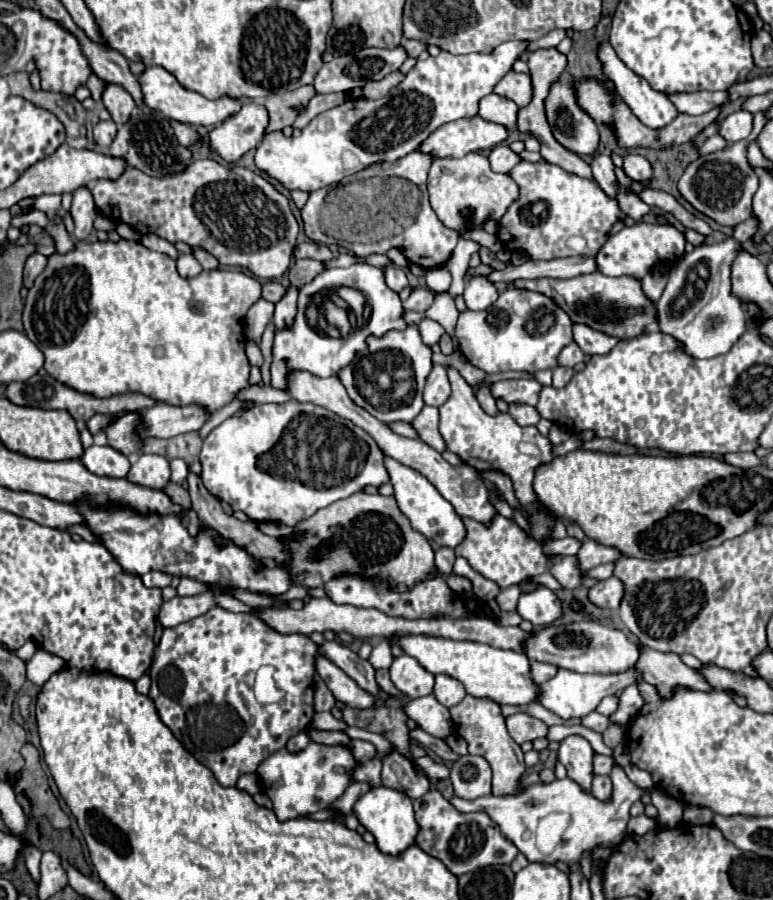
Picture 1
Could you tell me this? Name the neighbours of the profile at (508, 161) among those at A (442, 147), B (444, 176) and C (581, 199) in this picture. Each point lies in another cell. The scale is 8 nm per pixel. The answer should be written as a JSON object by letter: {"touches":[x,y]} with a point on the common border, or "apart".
{"A":{"touches":[494,146]},"B":{"touches":[491,168]},"C":{"touches":[514,166]}}

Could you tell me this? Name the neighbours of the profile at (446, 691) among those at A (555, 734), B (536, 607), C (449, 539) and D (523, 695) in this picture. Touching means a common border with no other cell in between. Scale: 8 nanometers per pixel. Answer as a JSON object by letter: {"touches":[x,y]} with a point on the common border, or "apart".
{"A":"apart","B":"apart","C":"apart","D":{"touches":[455,679]}}

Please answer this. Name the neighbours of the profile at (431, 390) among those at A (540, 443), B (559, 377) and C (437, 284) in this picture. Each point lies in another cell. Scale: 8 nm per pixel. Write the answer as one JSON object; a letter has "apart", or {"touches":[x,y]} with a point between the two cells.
{"A":{"touches":[450,388]},"B":"apart","C":"apart"}

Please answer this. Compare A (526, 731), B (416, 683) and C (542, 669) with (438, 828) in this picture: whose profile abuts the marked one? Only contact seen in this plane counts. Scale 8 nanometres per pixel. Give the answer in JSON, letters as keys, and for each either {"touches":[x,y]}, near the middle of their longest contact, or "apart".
{"A":"apart","B":"apart","C":"apart"}

